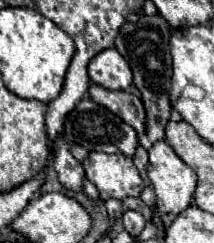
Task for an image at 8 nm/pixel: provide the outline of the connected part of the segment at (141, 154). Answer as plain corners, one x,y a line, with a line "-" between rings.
138,146
136,148
136,154
134,154
134,164
136,164
136,168
140,170
140,176
146,180
146,186
148,186
148,178
146,178
146,164
148,164
148,150
146,148
142,148
142,146

